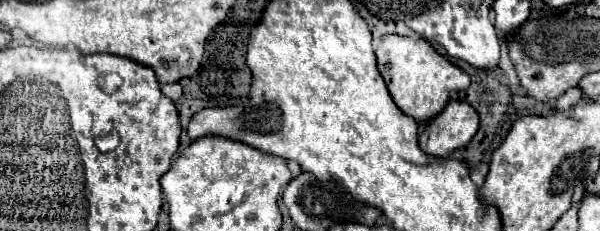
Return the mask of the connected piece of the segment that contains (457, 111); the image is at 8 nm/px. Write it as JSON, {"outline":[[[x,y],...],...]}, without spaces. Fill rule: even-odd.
{"outline":[[[450,99],[448,105],[420,129],[420,149],[434,157],[448,157],[458,147],[472,141],[478,131],[476,109],[462,99]]]}

